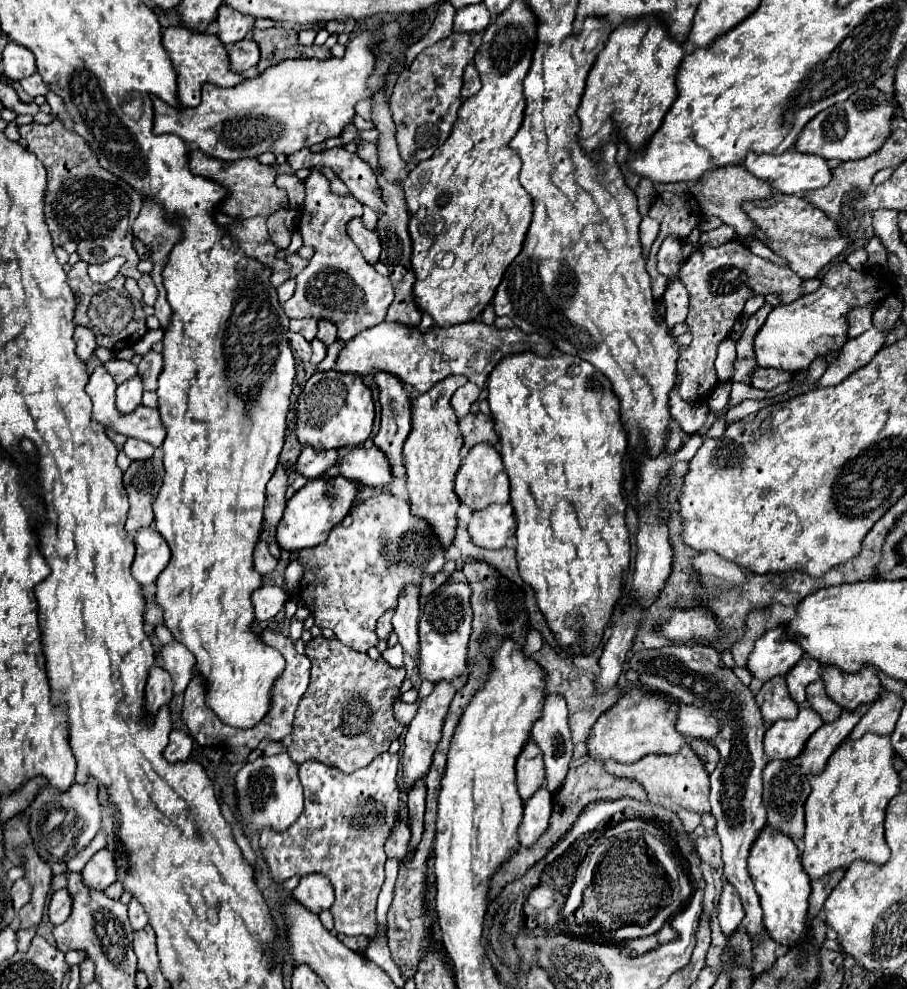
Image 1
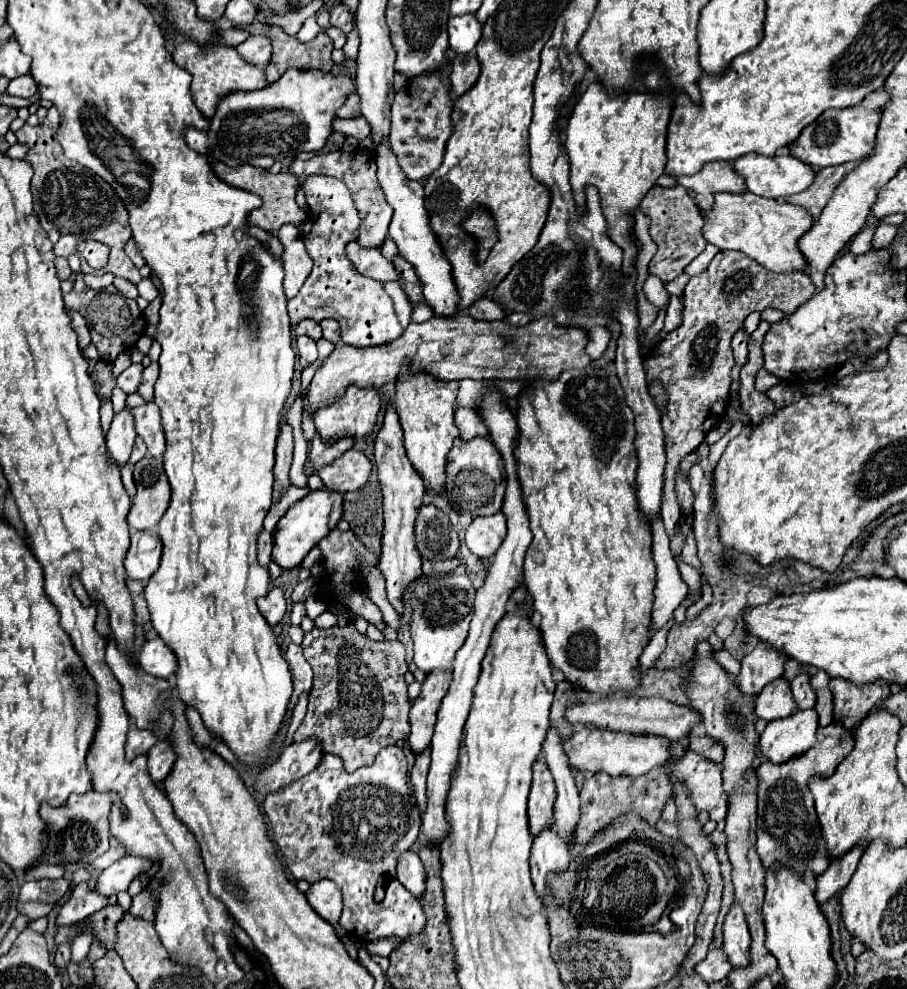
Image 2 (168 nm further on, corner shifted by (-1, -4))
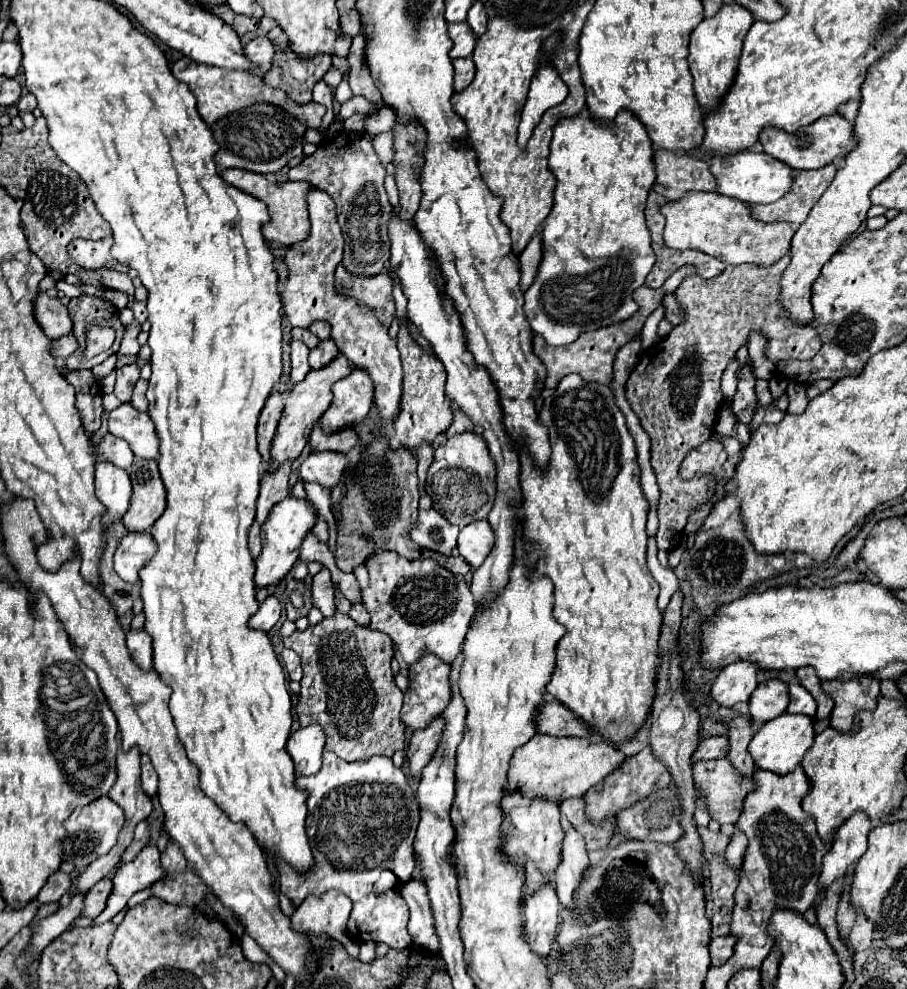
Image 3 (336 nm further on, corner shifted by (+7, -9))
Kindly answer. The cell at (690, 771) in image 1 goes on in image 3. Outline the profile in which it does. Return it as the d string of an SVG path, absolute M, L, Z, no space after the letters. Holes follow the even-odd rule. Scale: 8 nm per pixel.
M728 758L694 762L694 782L706 792L710 818L736 824L744 798L754 792L754 776L742 776Z

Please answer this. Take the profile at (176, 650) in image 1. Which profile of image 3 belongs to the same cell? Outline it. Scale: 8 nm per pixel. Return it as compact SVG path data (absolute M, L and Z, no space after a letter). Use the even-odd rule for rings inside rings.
M128 630L126 634L126 644L136 660L136 664L144 670L152 668L152 638L146 630Z

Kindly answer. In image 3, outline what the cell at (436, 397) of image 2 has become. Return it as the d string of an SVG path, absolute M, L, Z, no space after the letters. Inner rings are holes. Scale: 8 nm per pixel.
M400 318L400 330L398 330L398 350L400 360L404 366L404 392L402 392L402 410L398 418L394 420L394 432L392 432L392 446L394 448L410 448L416 450L424 440L434 442L440 432L444 432L452 422L452 408L450 398L446 396L444 384L446 384L446 372L442 362L438 358L424 350L410 334L408 330L408 318Z

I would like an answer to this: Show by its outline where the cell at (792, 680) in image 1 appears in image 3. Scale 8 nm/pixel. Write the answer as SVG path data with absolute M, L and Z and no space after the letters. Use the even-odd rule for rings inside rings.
M790 682L790 706L788 706L788 712L790 714L806 714L810 718L816 716L816 700L798 682Z

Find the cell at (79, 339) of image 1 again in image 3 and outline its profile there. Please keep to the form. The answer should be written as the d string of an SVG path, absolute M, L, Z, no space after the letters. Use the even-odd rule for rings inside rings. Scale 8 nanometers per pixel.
M42 290L34 300L34 316L48 338L60 338L72 332L72 320L66 306L62 306L58 298L50 298Z

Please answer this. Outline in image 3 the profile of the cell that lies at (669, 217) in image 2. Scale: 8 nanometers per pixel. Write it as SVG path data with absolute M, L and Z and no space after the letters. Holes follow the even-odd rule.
M650 192L646 204L646 224L652 232L652 250L660 254L652 272L646 278L646 286L660 288L666 278L670 278L682 266L694 266L699 275L692 275L683 280L676 290L676 298L682 306L686 306L686 322L676 326L668 338L662 338L652 348L644 350L638 358L636 368L632 370L626 382L626 400L632 410L638 414L644 430L652 440L650 456L652 468L660 488L660 506L658 506L658 550L670 552L680 544L680 534L688 522L692 510L698 510L706 504L716 492L716 476L702 474L692 480L684 480L678 474L678 468L686 454L714 434L714 420L724 402L720 390L720 378L728 368L730 360L734 360L738 348L748 344L750 332L760 330L760 334L768 340L766 358L770 362L780 360L810 360L820 350L822 340L812 326L794 326L786 320L784 310L778 306L778 282L782 278L784 268L790 264L790 254L782 256L772 266L756 266L756 264L740 264L726 266L724 262L712 256L702 254L700 250L676 252L664 246L663 231L665 218L660 214L660 206L666 200L660 194Z

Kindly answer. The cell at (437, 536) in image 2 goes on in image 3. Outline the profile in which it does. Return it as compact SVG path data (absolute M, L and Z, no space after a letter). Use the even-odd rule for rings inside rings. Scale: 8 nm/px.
M420 510L418 522L410 532L410 538L422 548L450 554L456 548L459 532L458 526L446 522L446 518L442 518L436 510Z

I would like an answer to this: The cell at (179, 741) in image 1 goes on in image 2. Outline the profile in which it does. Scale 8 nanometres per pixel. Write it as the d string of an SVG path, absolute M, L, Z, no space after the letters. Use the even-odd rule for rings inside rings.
M158 741L150 751L148 751L148 771L150 777L158 783L162 781L174 765L174 749L168 741Z

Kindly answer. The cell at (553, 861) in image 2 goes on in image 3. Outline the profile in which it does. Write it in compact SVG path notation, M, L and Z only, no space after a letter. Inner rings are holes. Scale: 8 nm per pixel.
M554 882L540 886L524 906L524 936L532 952L546 956L550 952L552 936L558 928L562 906L554 894Z

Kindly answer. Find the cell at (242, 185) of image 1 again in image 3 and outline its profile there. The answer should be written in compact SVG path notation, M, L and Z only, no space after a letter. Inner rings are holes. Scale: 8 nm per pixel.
M238 168L224 170L222 178L228 184L232 184L232 186L236 186L236 188L240 188L240 190L256 196L256 198L260 198L262 202L266 202L268 212L272 216L272 222L262 228L264 230L262 234L264 234L264 238L268 242L276 242L276 244L282 244L282 246L292 246L292 244L302 242L302 240L308 238L308 234L310 234L310 220L308 220L306 196L308 196L310 190L314 190L314 186L310 182L290 182L290 180L286 180L286 182L270 184L262 174L248 172L248 170L238 170Z

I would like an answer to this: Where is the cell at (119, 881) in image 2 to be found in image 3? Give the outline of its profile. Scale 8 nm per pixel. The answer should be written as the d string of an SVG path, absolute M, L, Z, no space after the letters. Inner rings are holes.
M146 846L144 850L140 850L132 862L122 864L112 876L114 890L108 898L104 912L94 920L94 924L112 920L126 906L132 894L150 888L164 876L166 870L160 866L160 850L156 846Z

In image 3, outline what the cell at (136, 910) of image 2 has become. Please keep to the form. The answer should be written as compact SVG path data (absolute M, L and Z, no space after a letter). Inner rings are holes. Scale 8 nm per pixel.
M168 840L162 852L162 866L166 866L166 880L150 888L156 898L176 906L198 906L210 892L210 888L188 870L186 858L174 840Z

